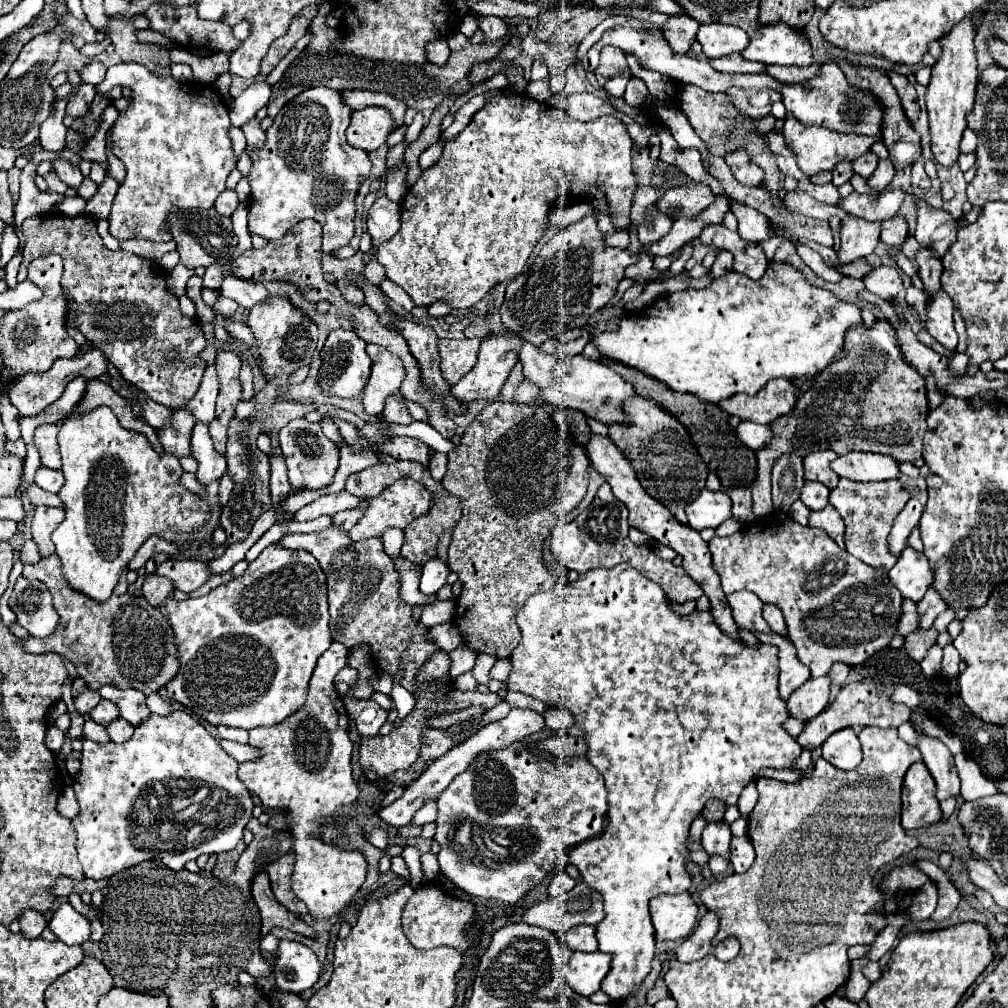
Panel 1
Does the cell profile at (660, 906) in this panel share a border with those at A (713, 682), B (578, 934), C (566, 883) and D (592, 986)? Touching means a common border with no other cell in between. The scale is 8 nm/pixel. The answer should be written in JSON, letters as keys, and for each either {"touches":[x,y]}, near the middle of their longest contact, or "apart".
{"A":{"touches":[649,908]},"B":"apart","C":"apart","D":"apart"}

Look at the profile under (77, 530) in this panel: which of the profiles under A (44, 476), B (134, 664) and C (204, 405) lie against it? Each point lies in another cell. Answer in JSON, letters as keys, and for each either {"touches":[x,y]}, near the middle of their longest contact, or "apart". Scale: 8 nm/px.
{"A":{"touches":[64,480]},"B":{"touches":[74,589]},"C":{"touches":[191,413]}}

